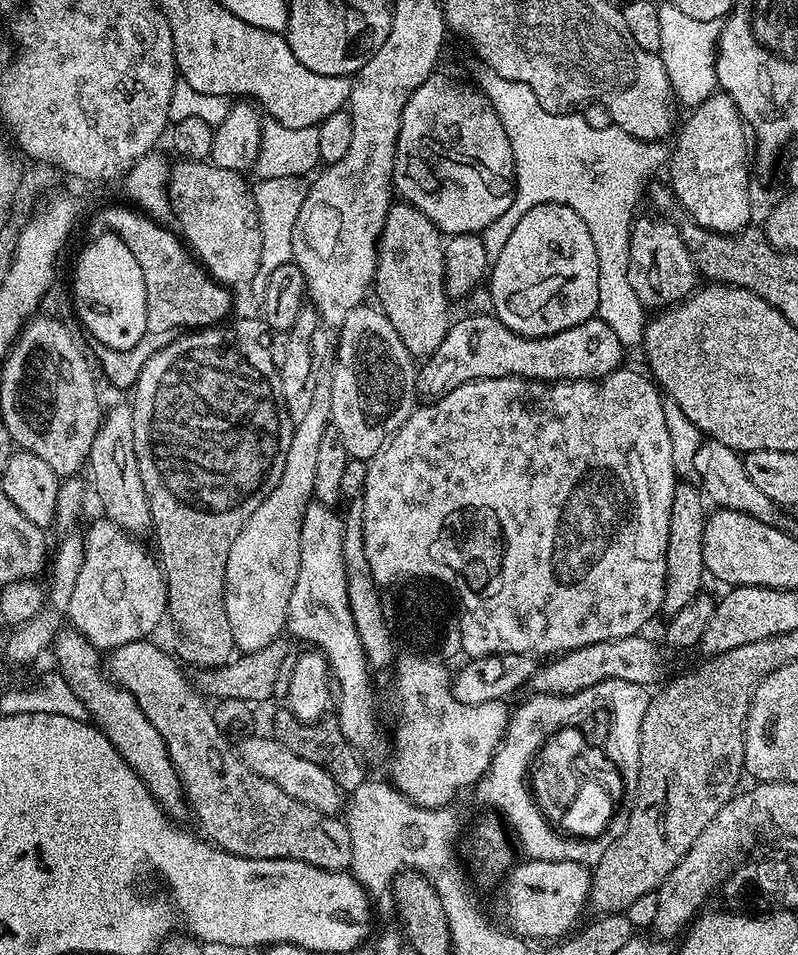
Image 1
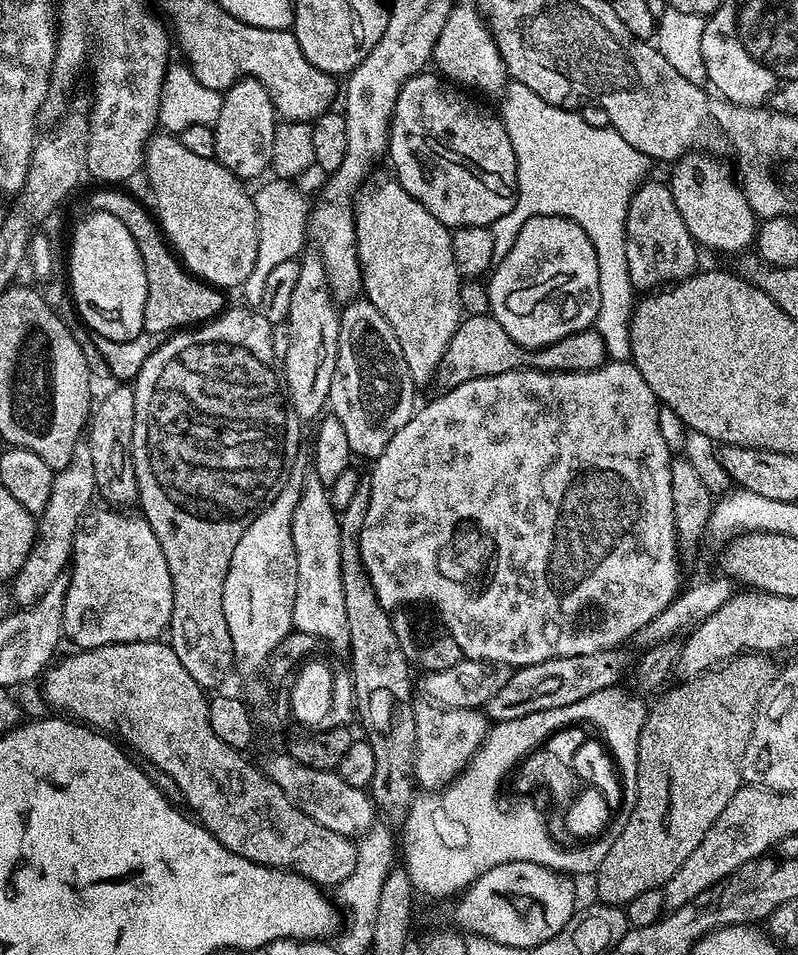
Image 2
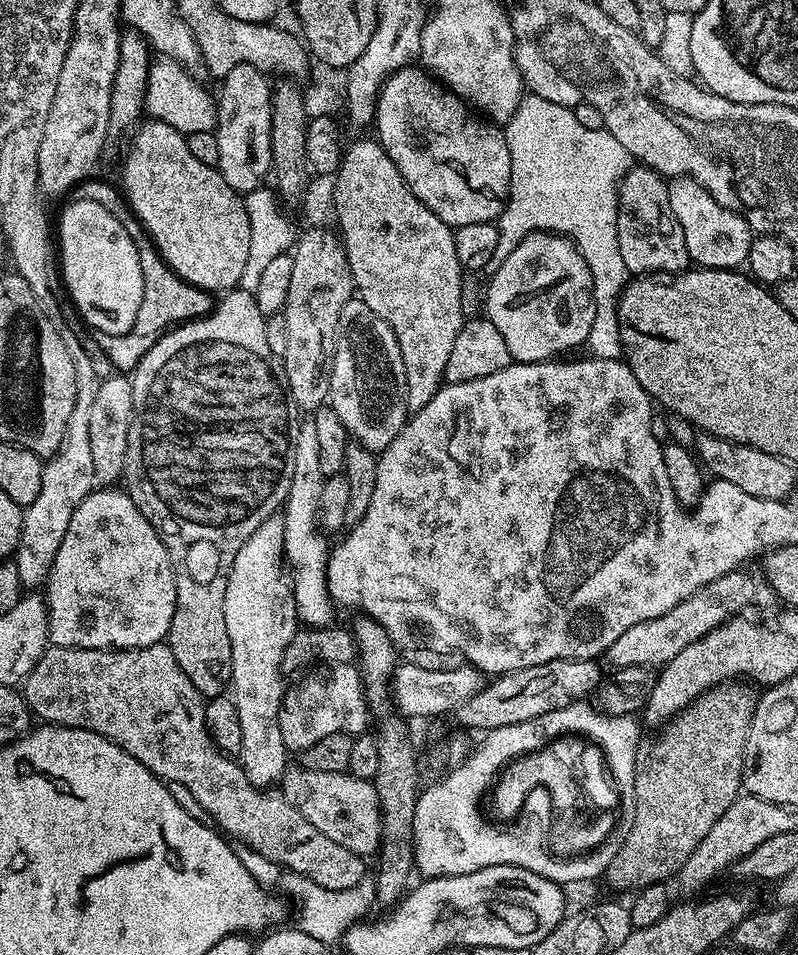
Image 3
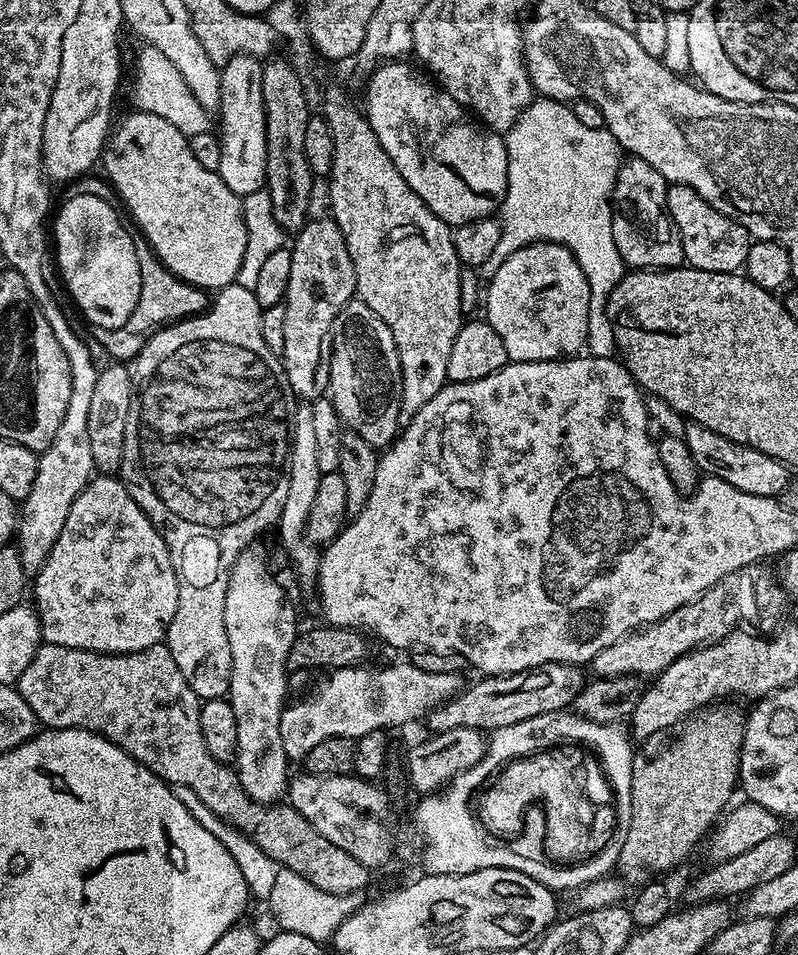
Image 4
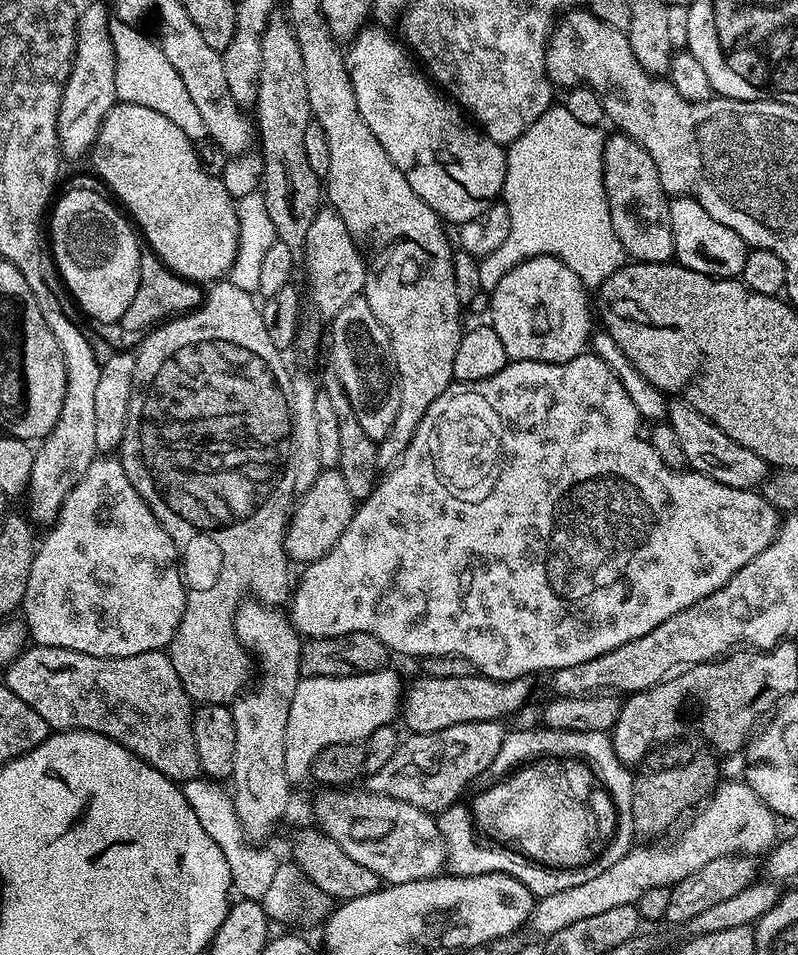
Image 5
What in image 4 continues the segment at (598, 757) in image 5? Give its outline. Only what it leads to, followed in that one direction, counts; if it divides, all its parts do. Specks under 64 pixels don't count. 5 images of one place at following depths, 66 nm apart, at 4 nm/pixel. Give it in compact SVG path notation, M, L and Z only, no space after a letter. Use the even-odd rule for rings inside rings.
M575 710L551 712L550 714L538 714L534 718L522 718L522 722L514 722L514 726L502 726L498 730L494 730L487 737L484 750L484 755L488 757L488 760L492 760L492 764L496 764L496 760L502 760L505 765L508 765L512 760L557 748L560 745L587 746L586 744L592 748L596 748L600 744L598 756L602 761L609 786L614 793L614 809L616 808L614 822L620 826L620 832L616 832L616 840L612 840L612 844L604 840L587 858L569 863L572 872L548 872L548 868L544 868L544 880L552 880L552 884L556 884L553 892L557 894L568 892L564 884L569 884L572 890L579 890L590 882L601 880L603 876L609 875L613 871L608 864L611 864L614 869L616 868L612 860L620 863L622 842L626 842L626 834L630 834L630 818L632 817L630 778L632 777L634 740L629 729L623 723L599 724L591 721L590 718L580 716Z

